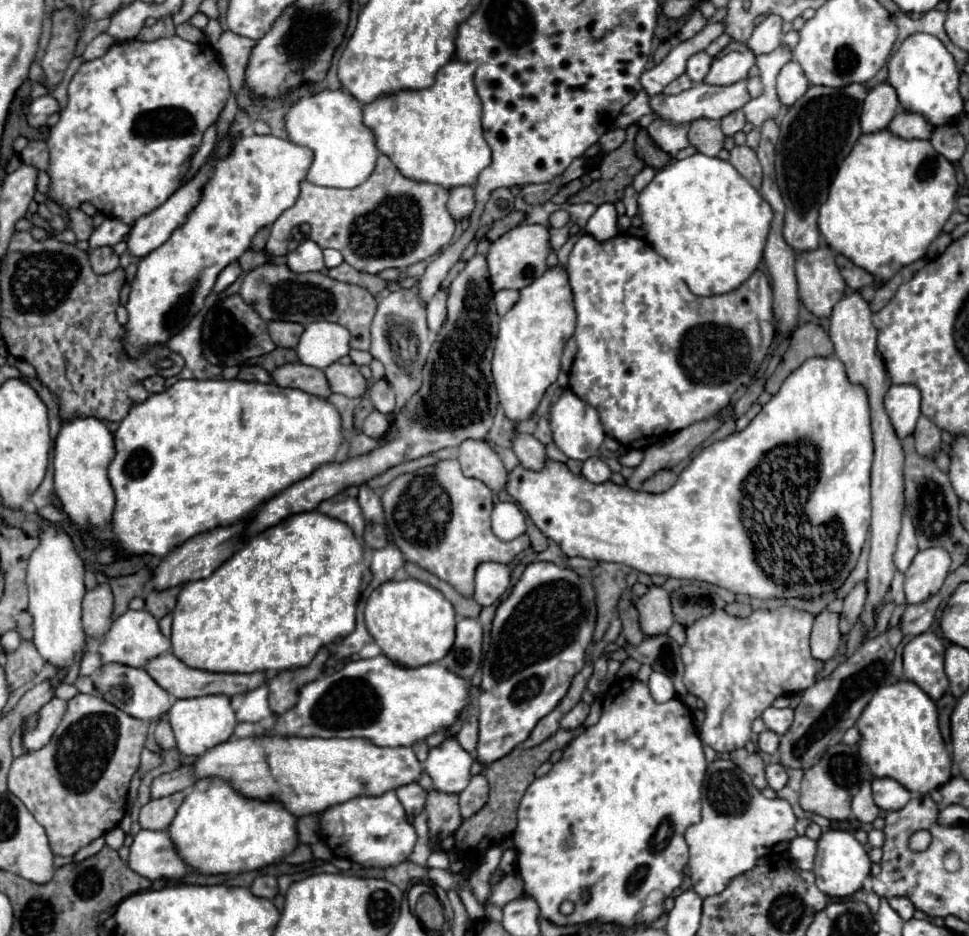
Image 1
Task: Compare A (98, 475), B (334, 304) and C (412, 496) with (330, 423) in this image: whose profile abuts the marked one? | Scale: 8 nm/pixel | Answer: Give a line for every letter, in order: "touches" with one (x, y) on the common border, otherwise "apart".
A: touches (109, 481)
B: apart
C: apart

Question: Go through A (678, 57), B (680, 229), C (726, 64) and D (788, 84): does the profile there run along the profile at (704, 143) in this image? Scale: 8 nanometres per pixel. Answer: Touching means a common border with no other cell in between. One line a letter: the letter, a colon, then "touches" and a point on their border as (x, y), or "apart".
A: apart
B: touches (707, 154)
C: apart
D: apart

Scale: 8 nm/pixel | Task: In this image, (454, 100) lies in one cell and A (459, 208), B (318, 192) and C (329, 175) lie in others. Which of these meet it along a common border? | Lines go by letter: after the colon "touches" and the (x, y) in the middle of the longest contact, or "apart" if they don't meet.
A: touches (462, 185)
B: touches (412, 178)
C: touches (369, 129)

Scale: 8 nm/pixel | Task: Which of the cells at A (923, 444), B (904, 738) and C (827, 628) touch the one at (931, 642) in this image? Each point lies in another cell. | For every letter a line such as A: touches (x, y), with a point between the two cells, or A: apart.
A: apart
B: touches (919, 688)
C: apart

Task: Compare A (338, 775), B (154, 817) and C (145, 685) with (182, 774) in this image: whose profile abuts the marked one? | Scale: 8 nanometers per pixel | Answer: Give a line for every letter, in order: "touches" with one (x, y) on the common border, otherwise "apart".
A: touches (193, 771)
B: touches (167, 795)
C: apart

